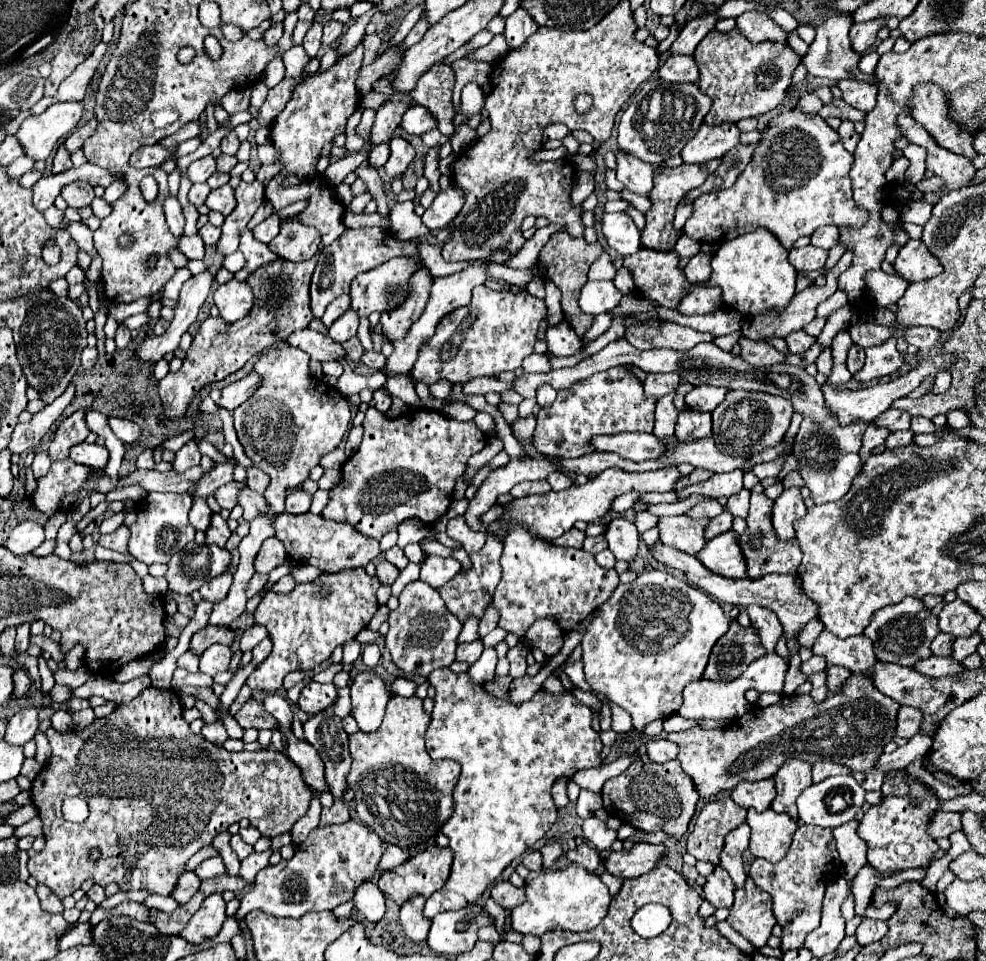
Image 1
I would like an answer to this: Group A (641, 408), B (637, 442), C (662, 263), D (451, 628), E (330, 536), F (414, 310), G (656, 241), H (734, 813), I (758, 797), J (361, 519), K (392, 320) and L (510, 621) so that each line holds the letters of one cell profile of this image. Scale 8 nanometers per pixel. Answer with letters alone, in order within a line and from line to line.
A
B
C
D
E
F K
G
H
I
J
L

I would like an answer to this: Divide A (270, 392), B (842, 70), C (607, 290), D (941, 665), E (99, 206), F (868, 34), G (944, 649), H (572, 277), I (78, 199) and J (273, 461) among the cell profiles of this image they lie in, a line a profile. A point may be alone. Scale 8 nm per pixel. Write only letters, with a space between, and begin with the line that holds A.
A J
B
C
D
E
F
G
H
I

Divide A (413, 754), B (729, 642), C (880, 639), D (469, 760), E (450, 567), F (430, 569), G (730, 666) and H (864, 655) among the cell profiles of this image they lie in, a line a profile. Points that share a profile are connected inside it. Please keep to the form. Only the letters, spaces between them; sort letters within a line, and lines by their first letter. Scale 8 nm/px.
A
B G
C
D
E F
H

